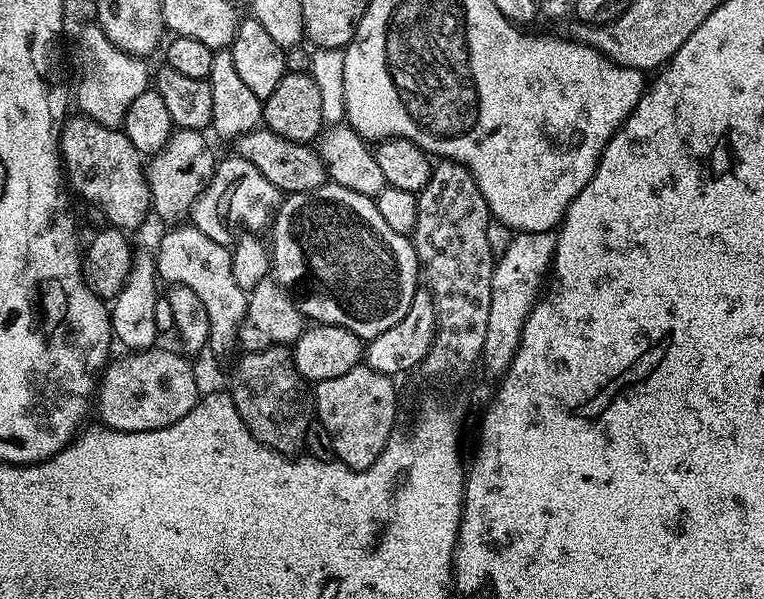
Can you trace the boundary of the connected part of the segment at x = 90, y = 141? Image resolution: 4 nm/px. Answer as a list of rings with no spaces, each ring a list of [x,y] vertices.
[[[83,114],[69,115],[60,130],[60,159],[67,183],[101,208],[111,227],[129,230],[150,216],[152,199],[144,177],[145,161],[120,128],[107,128]]]

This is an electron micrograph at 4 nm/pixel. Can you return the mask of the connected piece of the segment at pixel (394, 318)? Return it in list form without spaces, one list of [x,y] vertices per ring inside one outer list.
[[[325,182],[314,190],[306,190],[305,192],[293,192],[285,195],[281,199],[275,213],[274,219],[270,224],[270,233],[272,232],[272,240],[270,239],[270,255],[272,257],[271,275],[277,284],[284,289],[291,297],[294,306],[309,321],[317,324],[333,324],[334,326],[342,326],[346,330],[350,330],[355,336],[363,338],[365,341],[373,340],[378,334],[382,334],[382,330],[390,330],[390,326],[394,326],[398,322],[402,322],[402,318],[406,318],[406,314],[410,310],[410,306],[417,303],[416,284],[421,283],[420,264],[416,260],[416,251],[409,237],[398,234],[398,230],[392,229],[382,218],[382,214],[378,214],[378,206],[375,199],[371,196],[363,196],[354,190],[346,190],[346,186],[338,186],[331,182]]]

